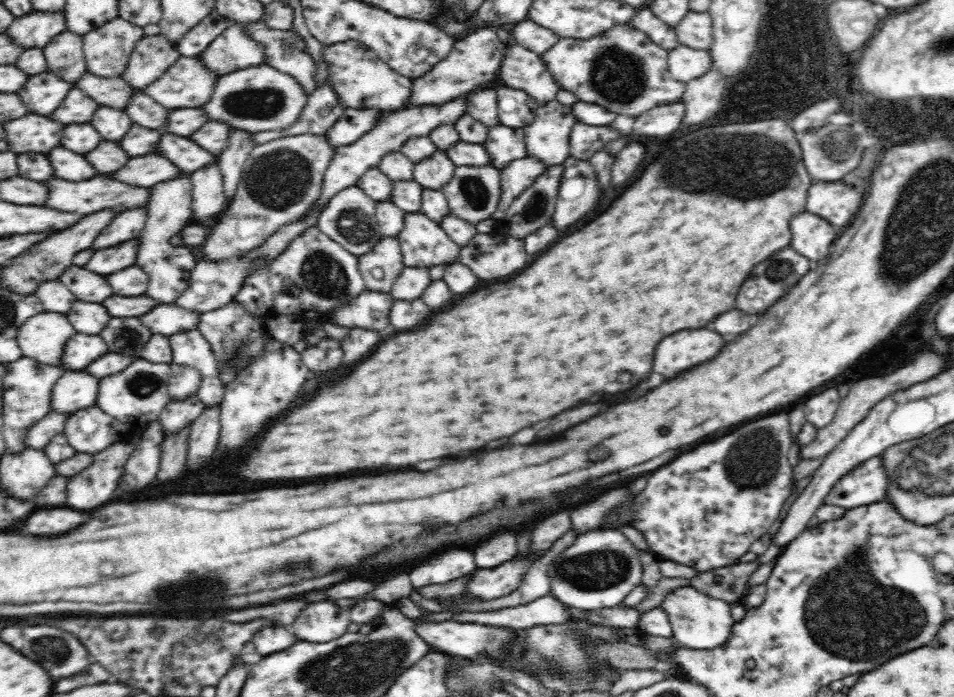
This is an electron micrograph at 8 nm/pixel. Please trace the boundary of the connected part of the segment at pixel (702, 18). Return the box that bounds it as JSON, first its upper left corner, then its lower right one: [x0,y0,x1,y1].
[675,12,713,51]

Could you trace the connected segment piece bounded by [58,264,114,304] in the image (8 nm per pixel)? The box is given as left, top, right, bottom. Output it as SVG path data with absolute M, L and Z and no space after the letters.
M74 264L68 270L64 270L58 276L58 280L64 282L72 290L76 300L98 302L100 304L102 300L106 300L106 298L110 298L114 294L104 276L94 274L90 270L84 270L84 268L78 268Z

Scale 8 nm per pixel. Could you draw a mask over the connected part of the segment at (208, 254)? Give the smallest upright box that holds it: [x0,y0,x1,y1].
[202,134,335,262]

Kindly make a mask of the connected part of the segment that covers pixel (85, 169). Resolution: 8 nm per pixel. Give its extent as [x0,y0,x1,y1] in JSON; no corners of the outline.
[47,144,98,182]

